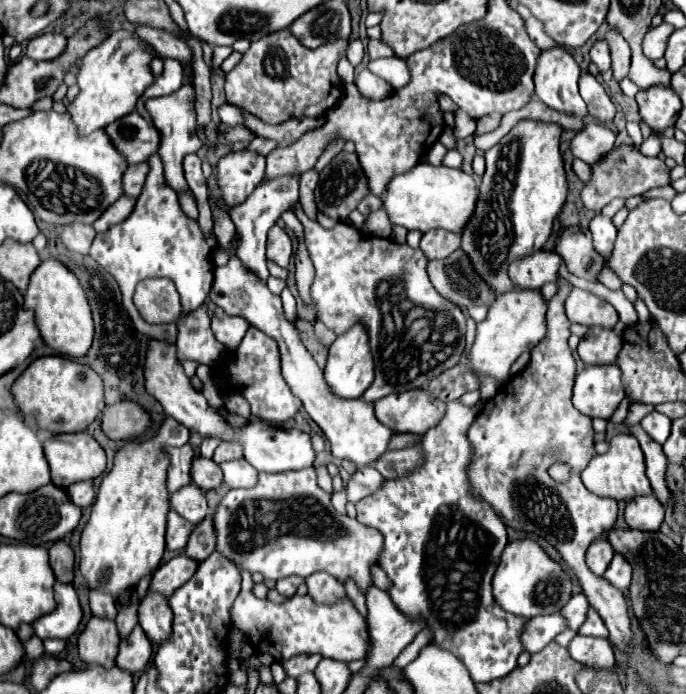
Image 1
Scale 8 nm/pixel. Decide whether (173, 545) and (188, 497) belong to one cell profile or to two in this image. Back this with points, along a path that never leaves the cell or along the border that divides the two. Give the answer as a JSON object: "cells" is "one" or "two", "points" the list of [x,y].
{"cells":"two","points":[[170,507],[174,511],[176,511],[176,513],[180,515],[181,518],[186,519],[188,523],[191,523],[194,526]]}

